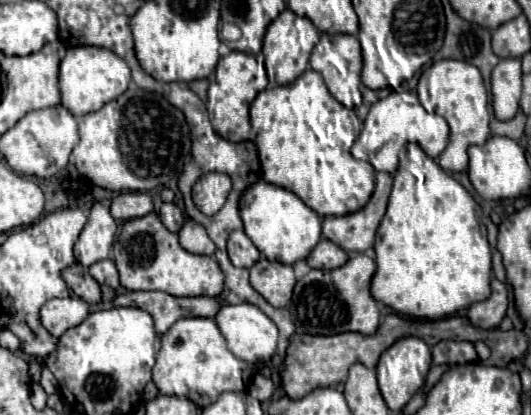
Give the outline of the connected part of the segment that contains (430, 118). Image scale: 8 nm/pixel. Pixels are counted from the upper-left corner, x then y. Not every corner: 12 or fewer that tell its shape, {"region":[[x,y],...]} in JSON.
{"region":[[416,92],[372,104],[350,152],[394,174],[416,142],[430,158],[448,144],[448,122]]}

